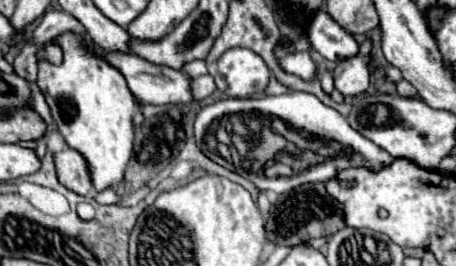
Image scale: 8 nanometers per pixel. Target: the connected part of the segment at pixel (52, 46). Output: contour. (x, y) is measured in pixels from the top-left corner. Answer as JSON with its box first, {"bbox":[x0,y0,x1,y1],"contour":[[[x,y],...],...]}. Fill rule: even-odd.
{"bbox":[36,40,62,64],"contour":[[[48,40],[44,44],[38,46],[36,50],[36,60],[48,60],[52,64],[60,64],[62,62],[62,48],[56,40]]]}

